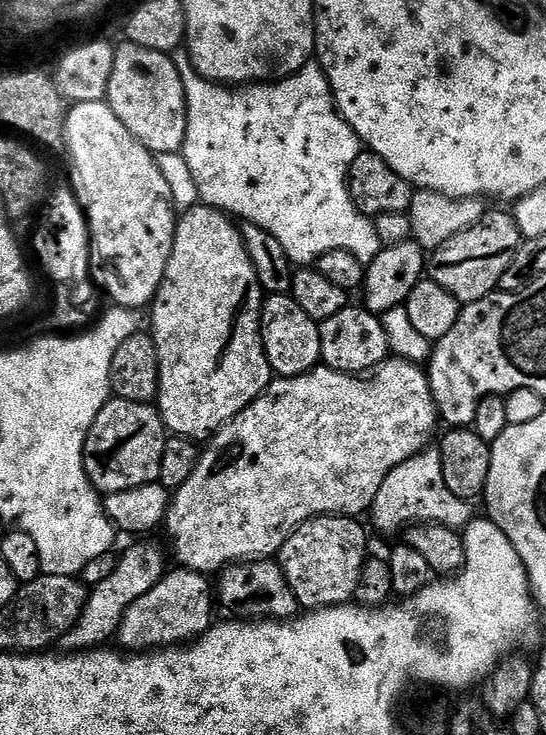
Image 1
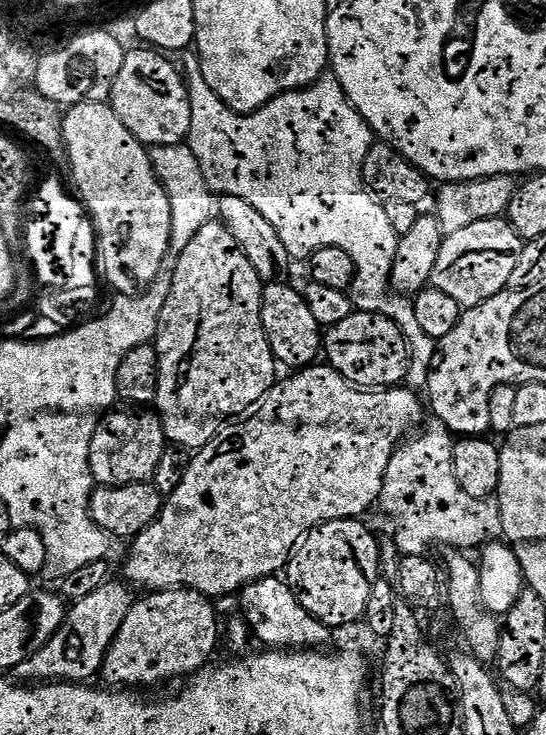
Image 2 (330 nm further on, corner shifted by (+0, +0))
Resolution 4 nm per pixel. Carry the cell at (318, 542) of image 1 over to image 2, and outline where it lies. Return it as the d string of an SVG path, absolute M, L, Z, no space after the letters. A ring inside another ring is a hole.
M360 518L326 522L308 533L288 559L286 579L298 602L332 630L364 620L370 590L382 576L381 541L364 522Z

